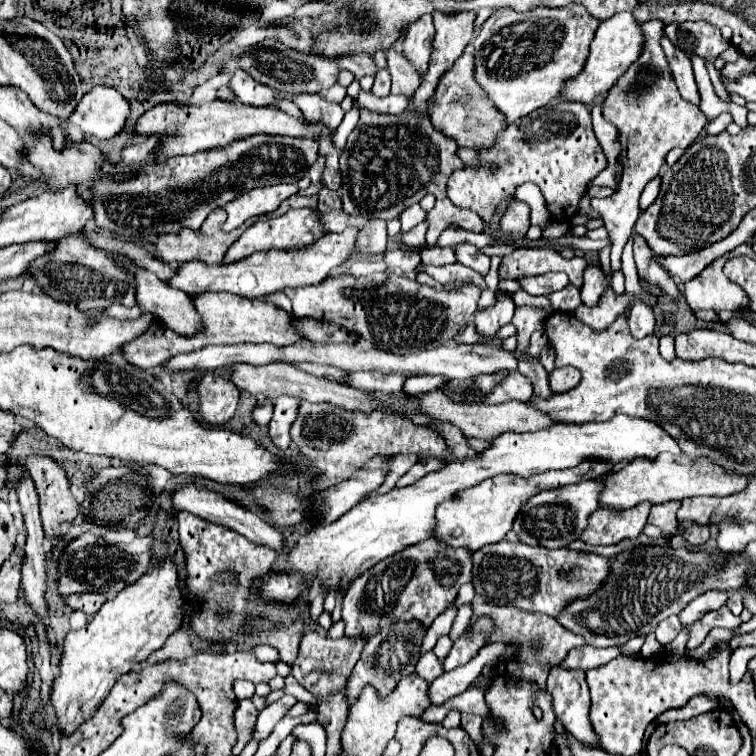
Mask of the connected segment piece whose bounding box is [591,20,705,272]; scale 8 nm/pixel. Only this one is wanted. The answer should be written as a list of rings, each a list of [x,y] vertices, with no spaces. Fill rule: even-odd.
[[[649,20],[641,26],[643,30],[643,50],[641,56],[629,66],[629,70],[613,84],[611,92],[603,102],[603,118],[619,130],[621,140],[621,164],[623,164],[623,178],[619,190],[601,200],[591,200],[591,208],[601,214],[605,220],[605,228],[609,230],[609,238],[613,240],[611,246],[611,268],[613,272],[621,268],[621,250],[629,236],[633,234],[635,222],[641,214],[639,196],[647,182],[655,178],[665,164],[665,156],[673,148],[689,148],[699,132],[705,126],[705,114],[681,98],[677,84],[671,76],[671,68],[667,64],[667,56],[659,44],[663,36],[663,24],[659,20]]]

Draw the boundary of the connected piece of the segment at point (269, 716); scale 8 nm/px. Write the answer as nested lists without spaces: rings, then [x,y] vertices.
[[[283,696],[281,700],[273,702],[273,704],[267,706],[265,710],[261,710],[261,712],[259,712],[259,718],[257,718],[257,734],[255,734],[257,740],[269,736],[271,730],[273,730],[273,726],[287,714],[287,710],[289,710],[295,702],[297,702],[297,700],[295,700],[293,696]]]

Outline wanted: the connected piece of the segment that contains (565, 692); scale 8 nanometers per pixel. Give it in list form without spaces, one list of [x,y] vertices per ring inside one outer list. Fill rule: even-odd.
[[[551,670],[547,678],[547,692],[553,698],[557,720],[581,742],[597,746],[589,724],[589,688],[585,672]]]

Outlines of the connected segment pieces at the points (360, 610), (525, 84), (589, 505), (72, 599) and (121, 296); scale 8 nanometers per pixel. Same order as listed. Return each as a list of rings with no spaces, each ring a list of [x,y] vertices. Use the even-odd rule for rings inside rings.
[[[429,538],[427,542],[409,546],[403,552],[375,564],[373,568],[363,572],[363,576],[355,578],[347,588],[347,594],[343,600],[343,620],[347,624],[345,634],[347,636],[361,636],[361,634],[371,636],[371,634],[379,632],[381,628],[387,628],[393,622],[413,620],[413,618],[417,618],[429,626],[455,600],[459,588],[465,582],[473,580],[473,558],[471,556],[473,556],[473,552],[469,548],[453,548],[435,538]]]
[[[569,4],[561,8],[533,8],[529,12],[517,12],[513,8],[497,10],[481,28],[475,38],[475,80],[487,92],[487,98],[505,116],[505,122],[517,120],[519,116],[531,114],[551,98],[557,98],[563,80],[577,76],[583,68],[583,60],[589,54],[589,42],[599,26],[599,20],[587,12],[583,4]]]
[[[585,480],[573,486],[563,486],[559,490],[547,490],[535,494],[523,512],[519,512],[513,530],[519,540],[529,546],[545,546],[545,548],[565,548],[567,542],[577,540],[587,528],[589,516],[601,508],[599,496],[605,490],[603,480]]]
[[[89,532],[73,538],[67,548],[61,552],[61,560],[57,564],[57,592],[59,596],[67,596],[65,604],[73,610],[83,610],[87,616],[93,616],[101,604],[107,600],[105,594],[121,592],[125,586],[139,580],[149,564],[151,564],[151,538],[135,538],[131,544],[107,544],[101,536],[93,536]],[[87,592],[87,594],[75,594]],[[103,592],[103,594],[93,594]]]
[[[65,236],[55,242],[55,248],[39,258],[35,258],[27,272],[37,282],[43,294],[61,300],[61,302],[73,302],[83,312],[89,310],[103,310],[107,308],[107,302],[119,302],[123,306],[135,306],[135,282],[129,272],[123,272],[123,268],[117,268],[111,264],[111,260],[95,250],[89,248],[85,242],[81,242],[77,236]]]

